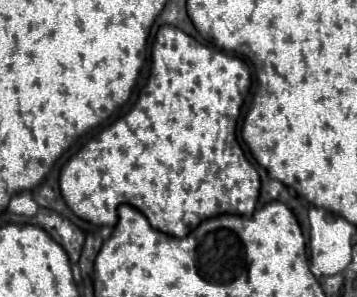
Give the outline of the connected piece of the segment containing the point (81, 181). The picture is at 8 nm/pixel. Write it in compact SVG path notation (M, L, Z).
M164 25L160 27L160 31L156 33L154 45L152 45L152 69L150 69L150 79L146 83L146 87L140 91L140 97L136 101L136 105L130 109L130 113L126 113L124 117L120 117L114 125L106 127L98 137L94 137L92 141L88 141L64 167L60 173L60 189L62 189L62 197L68 203L68 207L84 221L90 221L94 225L116 225L116 209L118 205L132 205L138 211L142 211L146 215L146 219L150 221L150 225L166 235L172 237L186 237L192 229L196 229L202 221L216 217L216 215L242 215L248 217L252 215L252 211L256 209L260 194L260 177L258 171L254 169L254 165L246 159L242 147L236 141L236 121L240 115L240 107L244 103L242 93L248 93L250 89L250 69L248 65L234 55L226 55L218 49L202 45L196 39L192 39L190 35L186 35L184 31L180 31L178 27L172 25Z

